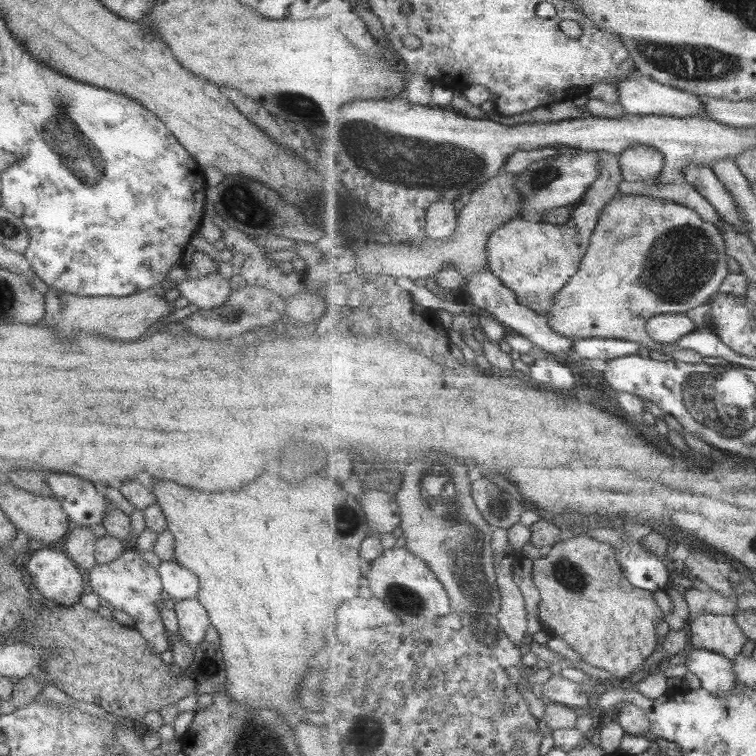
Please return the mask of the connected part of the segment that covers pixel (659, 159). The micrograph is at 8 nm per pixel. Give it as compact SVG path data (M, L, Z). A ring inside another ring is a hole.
M636 144L621 156L621 168L626 181L652 182L662 176L666 168L666 156L648 144Z

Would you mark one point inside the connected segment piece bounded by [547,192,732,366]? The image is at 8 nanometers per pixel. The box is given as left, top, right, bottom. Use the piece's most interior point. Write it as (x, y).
(648, 257)

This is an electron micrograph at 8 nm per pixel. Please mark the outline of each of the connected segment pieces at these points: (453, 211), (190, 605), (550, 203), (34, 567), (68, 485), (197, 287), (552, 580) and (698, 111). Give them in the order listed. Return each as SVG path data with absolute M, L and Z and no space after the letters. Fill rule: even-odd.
M450 200L432 204L427 214L426 236L434 240L450 238L459 227L460 214Z
M197 598L178 600L173 608L177 614L179 634L188 644L205 641L206 631L211 625L209 614Z
M582 151L576 154L562 153L553 158L546 158L538 162L532 163L530 168L524 172L518 174L520 179L516 181L516 188L520 192L524 192L526 196L525 205L527 206L524 211L521 212L522 217L526 217L530 220L543 220L544 212L552 210L552 208L558 208L562 206L575 207L577 204L587 196L588 191L592 188L592 185L596 184L596 180L600 177L600 169L602 169L602 160L599 158L598 151Z
M43 549L25 557L21 562L34 591L63 607L80 603L84 580L78 566L54 549Z
M44 472L48 487L69 519L82 527L100 525L110 502L88 479L66 473Z
M208 272L202 278L186 278L177 284L181 297L198 306L199 309L212 310L222 306L230 293L231 284L218 272Z
M585 534L576 535L575 537L568 536L561 542L558 542L547 557L542 557L535 562L534 578L538 588L541 590L541 595L543 598L539 618L544 624L544 632L546 632L548 636L559 636L561 639L563 639L581 655L585 665L597 667L598 670L604 670L609 675L613 675L620 682L624 683L634 672L642 669L647 660L659 649L660 643L662 642L662 637L658 635L656 624L661 620L665 620L665 616L668 614L666 614L666 612L664 612L664 608L658 604L655 593L650 590L641 589L640 587L632 584L631 579L629 579L624 573L624 567L619 562L619 554L615 550L615 547L616 545L614 546L609 543L600 542Z
M638 72L634 75L625 75L616 84L620 91L620 102L628 114L638 116L680 116L680 118L698 117L710 119L706 105L697 94L690 94L684 90L661 84L651 77Z

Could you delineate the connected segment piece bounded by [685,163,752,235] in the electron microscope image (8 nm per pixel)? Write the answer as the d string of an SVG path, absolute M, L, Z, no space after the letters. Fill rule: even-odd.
M698 163L688 165L686 167L685 180L690 182L690 184L694 184L732 226L736 226L739 231L742 231L746 235L752 234L748 223L746 223L746 219L744 219L742 207L738 205L736 197L724 185L724 181L720 179L712 166L700 165Z

